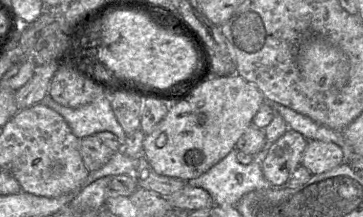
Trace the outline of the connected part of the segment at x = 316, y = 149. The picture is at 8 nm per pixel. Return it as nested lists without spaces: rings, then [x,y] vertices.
[[[307,140],[301,164],[311,174],[330,171],[344,162],[344,153],[340,146],[333,142]]]

